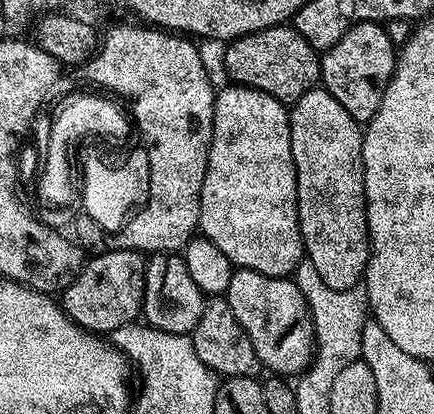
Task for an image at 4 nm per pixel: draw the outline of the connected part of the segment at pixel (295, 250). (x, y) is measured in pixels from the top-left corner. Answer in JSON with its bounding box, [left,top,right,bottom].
[198,83,304,278]

